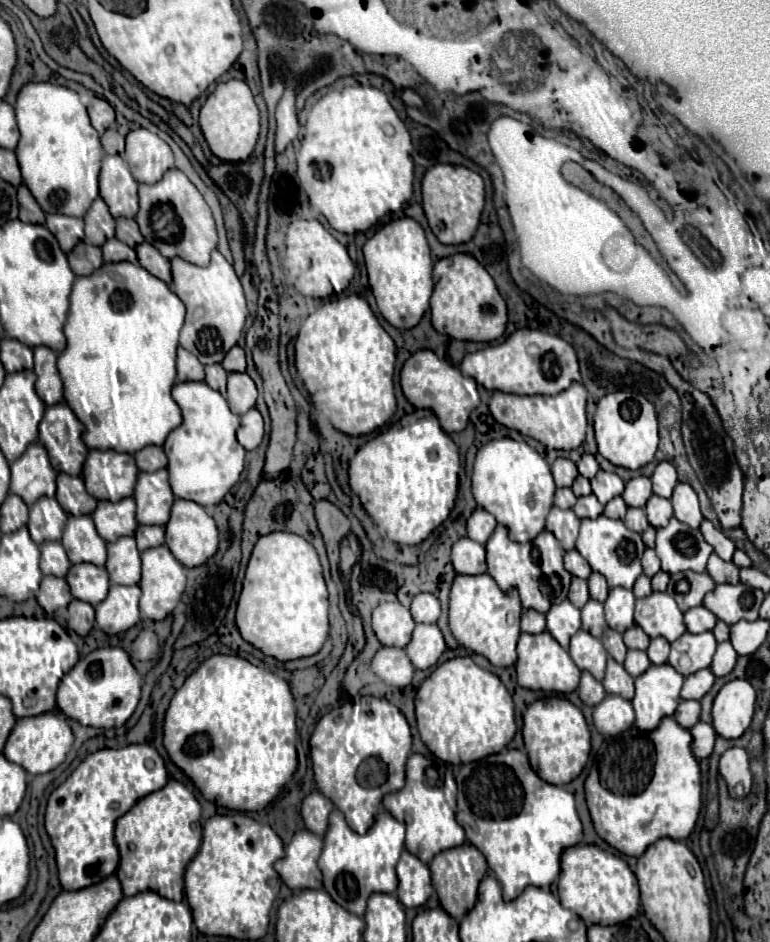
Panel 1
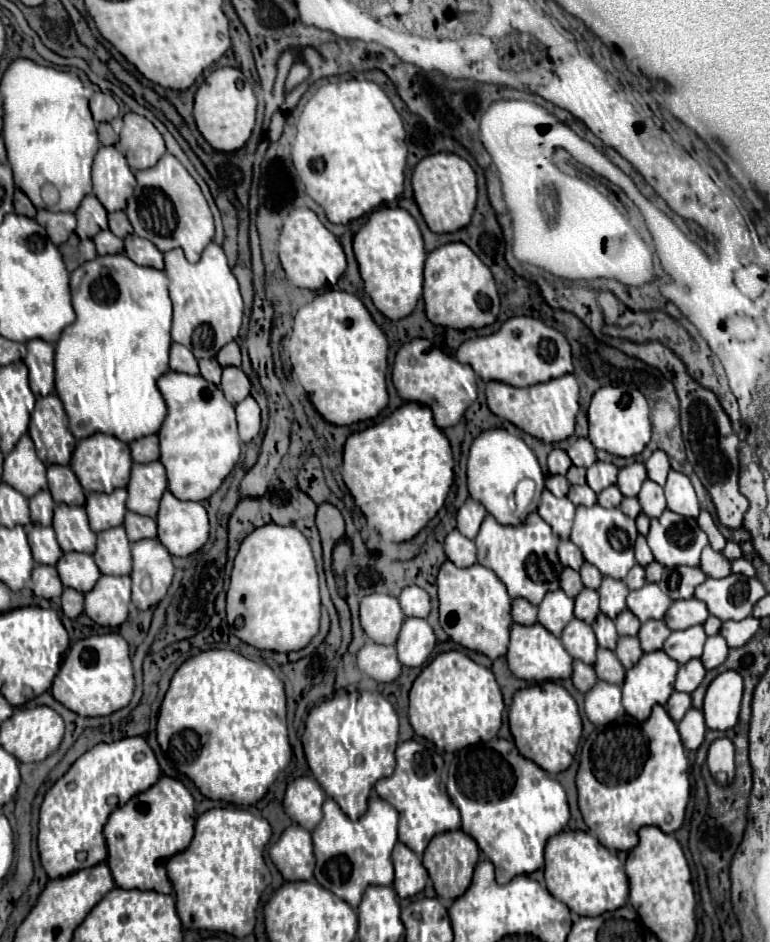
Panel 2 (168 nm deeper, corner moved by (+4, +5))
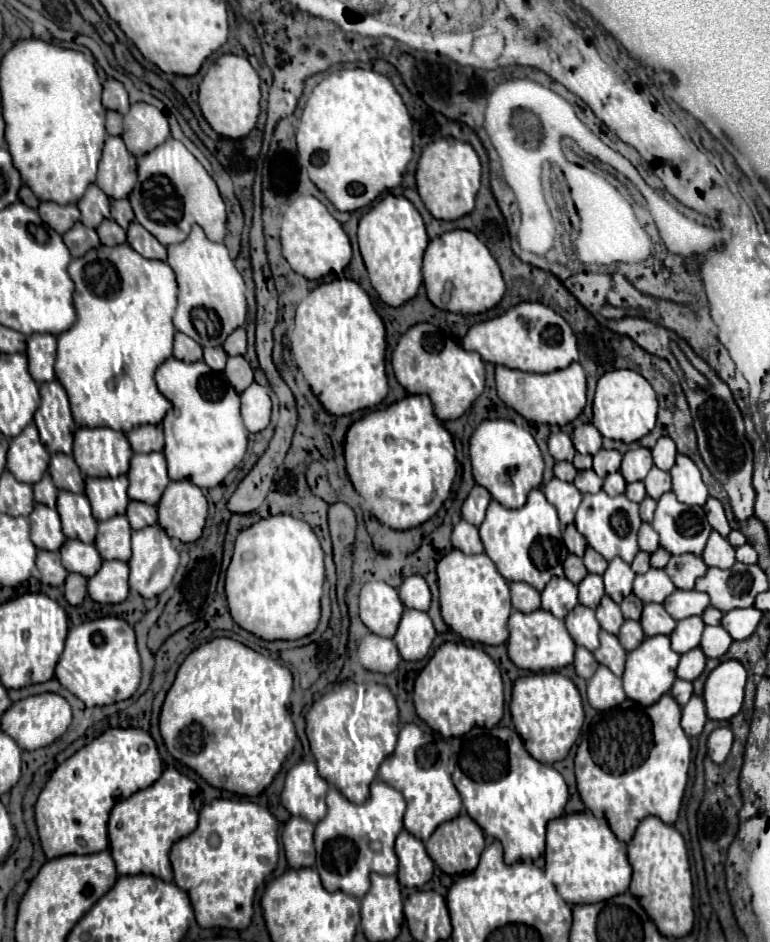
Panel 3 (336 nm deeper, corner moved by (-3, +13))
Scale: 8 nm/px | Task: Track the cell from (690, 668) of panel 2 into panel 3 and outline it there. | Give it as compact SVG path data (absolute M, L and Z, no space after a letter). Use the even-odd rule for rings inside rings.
M700 647L690 649L688 653L680 655L680 663L676 667L676 675L680 679L684 679L684 681L694 681L704 671L704 665L706 665L706 657L700 651Z

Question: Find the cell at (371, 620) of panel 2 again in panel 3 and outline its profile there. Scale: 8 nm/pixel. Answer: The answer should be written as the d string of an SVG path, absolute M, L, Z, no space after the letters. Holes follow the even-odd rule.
M366 583L360 591L360 619L376 635L394 637L404 605L398 591L388 583Z

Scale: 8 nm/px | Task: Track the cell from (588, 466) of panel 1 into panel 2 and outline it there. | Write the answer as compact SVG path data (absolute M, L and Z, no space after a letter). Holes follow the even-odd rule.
M577 439L571 447L569 447L569 457L573 461L575 467L591 467L595 461L597 461L597 455L595 455L595 447L591 445L589 439Z

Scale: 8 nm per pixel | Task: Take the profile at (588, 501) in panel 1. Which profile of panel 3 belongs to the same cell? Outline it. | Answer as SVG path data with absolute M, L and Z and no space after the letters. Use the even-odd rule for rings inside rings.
M578 471L576 479L574 479L574 485L582 491L582 493L596 493L602 489L602 479L592 471Z

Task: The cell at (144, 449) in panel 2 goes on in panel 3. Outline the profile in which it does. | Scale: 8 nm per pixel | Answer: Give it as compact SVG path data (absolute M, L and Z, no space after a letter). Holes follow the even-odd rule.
M140 425L126 433L134 453L150 453L164 449L164 433L160 425Z

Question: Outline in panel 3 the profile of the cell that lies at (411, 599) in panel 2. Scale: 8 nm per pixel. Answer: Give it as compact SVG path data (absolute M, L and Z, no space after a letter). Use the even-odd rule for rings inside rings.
M410 575L402 581L400 589L400 599L404 607L408 609L418 609L418 611L428 611L430 607L430 589L428 583L424 581L422 575Z

